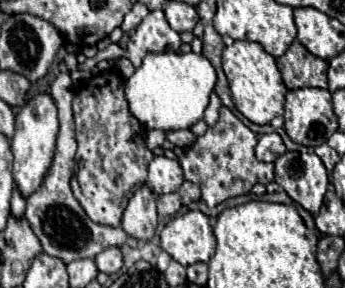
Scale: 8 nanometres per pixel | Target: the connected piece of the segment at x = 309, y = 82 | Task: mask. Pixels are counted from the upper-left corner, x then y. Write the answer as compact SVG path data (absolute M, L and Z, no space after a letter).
M294 42L286 54L276 58L276 64L282 72L282 80L288 90L296 88L326 88L326 70L328 62L312 56L300 42Z

